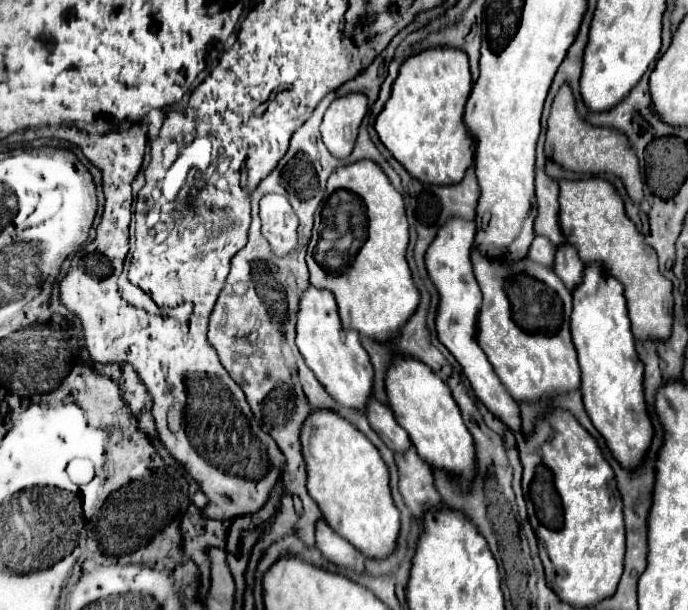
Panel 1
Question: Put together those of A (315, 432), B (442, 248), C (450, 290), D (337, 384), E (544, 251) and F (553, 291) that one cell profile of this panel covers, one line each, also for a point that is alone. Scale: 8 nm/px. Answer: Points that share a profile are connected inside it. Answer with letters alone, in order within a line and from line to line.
A
B C
D
E
F

